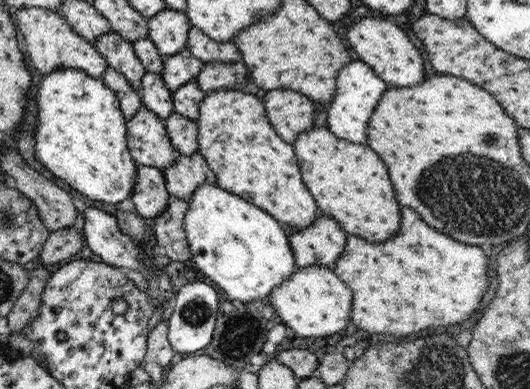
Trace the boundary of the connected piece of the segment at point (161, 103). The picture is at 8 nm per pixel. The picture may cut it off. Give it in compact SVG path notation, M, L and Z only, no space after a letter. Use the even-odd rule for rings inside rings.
M144 72L140 78L141 85L138 91L143 107L153 112L159 119L164 120L173 112L171 91L164 86L161 76Z

